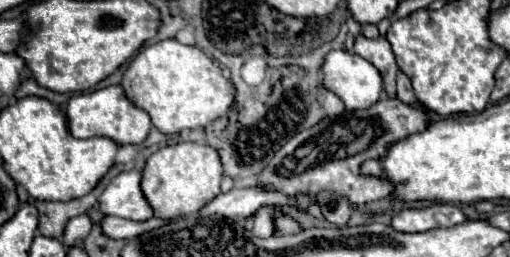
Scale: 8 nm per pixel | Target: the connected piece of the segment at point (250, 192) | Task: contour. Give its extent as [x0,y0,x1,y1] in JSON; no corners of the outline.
[198,186,296,220]

